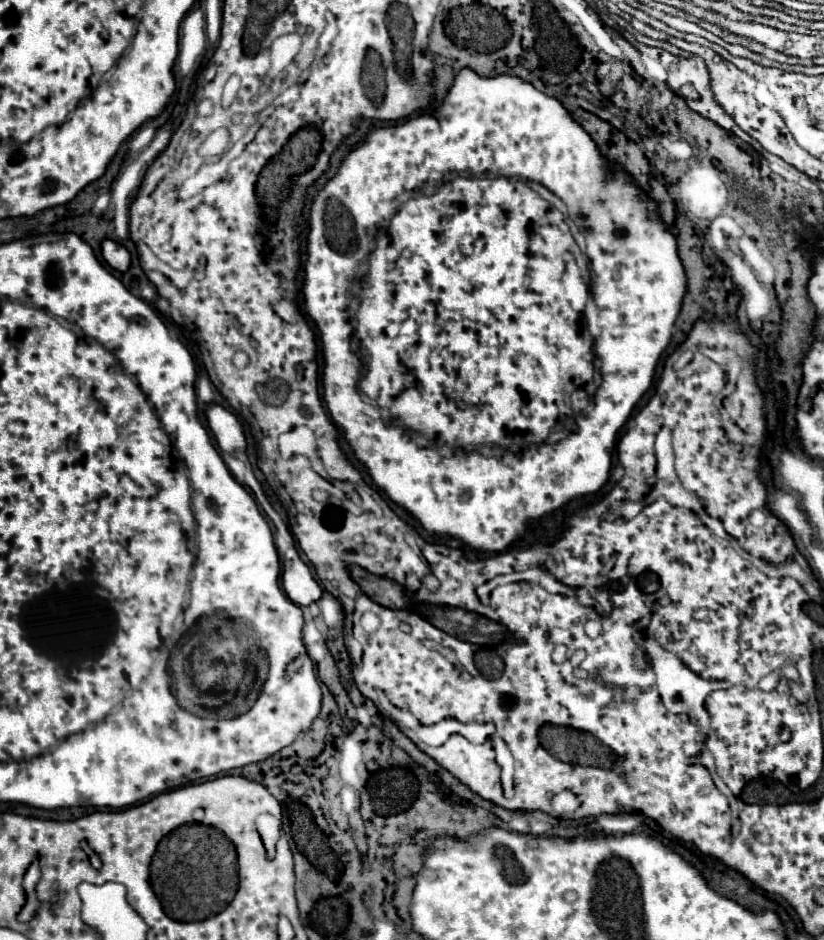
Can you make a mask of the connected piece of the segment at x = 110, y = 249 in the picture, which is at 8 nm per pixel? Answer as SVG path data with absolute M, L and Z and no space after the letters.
M103 240L101 254L103 254L105 262L111 268L119 270L119 272L125 272L131 266L131 254L129 254L129 250L125 246L121 246L119 242L115 242L115 240Z

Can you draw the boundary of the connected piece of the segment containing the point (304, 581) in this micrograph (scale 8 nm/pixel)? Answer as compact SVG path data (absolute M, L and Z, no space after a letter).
M291 544L283 554L281 582L287 596L299 606L309 606L311 602L317 602L323 592L319 582L313 578L311 568L301 560L295 544Z

